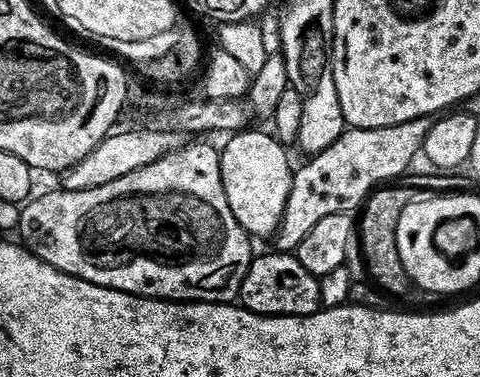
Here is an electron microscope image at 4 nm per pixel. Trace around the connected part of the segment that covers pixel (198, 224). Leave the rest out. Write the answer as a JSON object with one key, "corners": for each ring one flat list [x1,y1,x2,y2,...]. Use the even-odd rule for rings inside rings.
{"corners":[[196,139,193,145,181,144,180,148,166,154,162,159,150,163,146,167,138,167,130,171,130,175,122,175,122,179,114,179,114,183,102,183,102,187,90,187,82,191,61,188,60,193,44,193,33,196,20,210,18,226,19,240,24,248,32,250,37,257,50,263,58,271,74,275,78,279,86,279,90,283,98,283,102,287,110,287,118,291,133,293,139,297,159,297,166,301,218,301,232,303,239,298,242,279,250,267,254,250,253,238,234,219,234,211,230,211,230,203,226,203,226,191,222,187,220,174,220,149,217,146,203,145,203,140]]}

